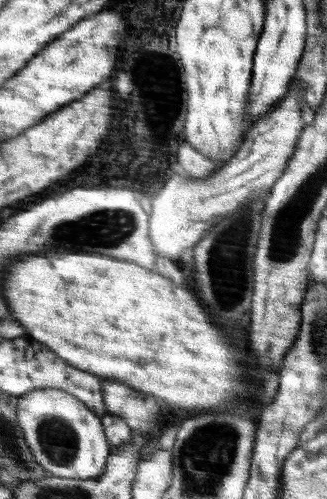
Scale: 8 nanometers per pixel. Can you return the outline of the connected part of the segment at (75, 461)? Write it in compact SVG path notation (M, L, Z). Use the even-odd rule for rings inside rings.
M40 388L16 397L18 423L24 439L40 463L52 476L63 478L98 478L108 465L112 448L106 439L101 417L86 409L77 396L56 388Z

